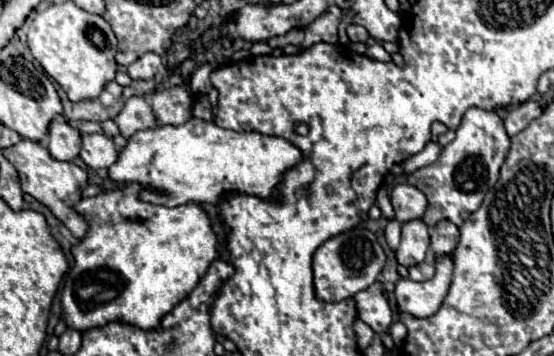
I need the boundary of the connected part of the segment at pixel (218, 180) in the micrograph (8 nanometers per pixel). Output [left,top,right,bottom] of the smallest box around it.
[107,118,303,206]

